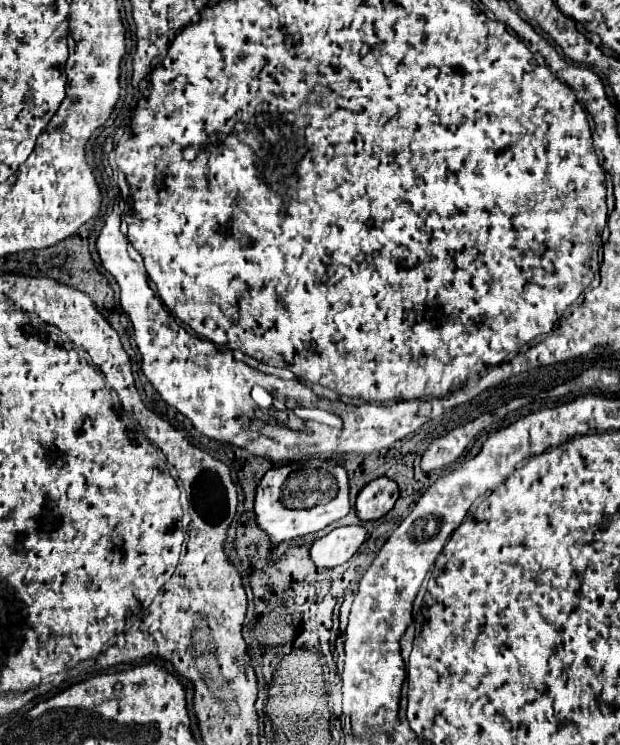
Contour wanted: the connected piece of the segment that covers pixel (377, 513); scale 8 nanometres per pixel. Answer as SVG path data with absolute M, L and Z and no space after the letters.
M379 477L363 487L363 491L357 497L357 517L361 521L373 521L381 519L397 501L399 487L389 477Z

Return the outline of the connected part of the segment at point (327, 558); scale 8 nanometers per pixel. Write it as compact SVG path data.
M361 525L337 527L313 543L311 559L317 567L337 567L355 555L365 535L367 531Z

